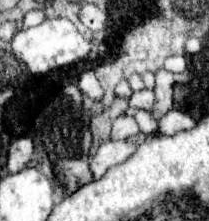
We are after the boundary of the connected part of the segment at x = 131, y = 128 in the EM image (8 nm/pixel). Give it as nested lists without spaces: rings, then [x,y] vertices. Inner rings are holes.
[[[121,115],[113,121],[113,131],[111,131],[111,137],[113,139],[125,139],[129,135],[135,135],[139,133],[139,127],[137,127],[137,121],[135,117],[131,115]]]

